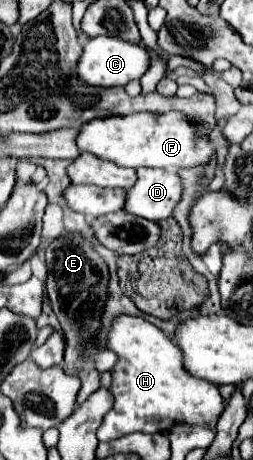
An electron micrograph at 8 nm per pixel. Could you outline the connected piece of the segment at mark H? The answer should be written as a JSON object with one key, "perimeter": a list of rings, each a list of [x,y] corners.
{"perimeter":[[[119,316],[113,322],[107,348],[117,352],[119,362],[113,368],[111,384],[115,404],[97,430],[97,438],[101,442],[109,442],[133,432],[167,432],[177,424],[205,426],[211,430],[217,426],[217,420],[225,408],[219,388],[211,382],[191,376],[183,368],[181,348],[157,326],[137,316]]]}

